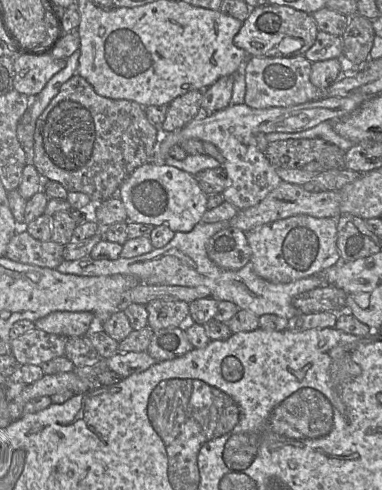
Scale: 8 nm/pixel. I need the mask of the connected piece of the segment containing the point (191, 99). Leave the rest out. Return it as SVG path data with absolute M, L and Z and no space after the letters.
M192 90L175 98L168 106L166 118L161 127L166 132L180 129L201 113L203 91Z

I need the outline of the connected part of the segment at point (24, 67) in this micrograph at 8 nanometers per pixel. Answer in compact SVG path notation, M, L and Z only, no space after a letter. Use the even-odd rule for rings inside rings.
M51 54L16 55L13 59L13 89L26 96L35 96L65 66L66 59L54 58Z

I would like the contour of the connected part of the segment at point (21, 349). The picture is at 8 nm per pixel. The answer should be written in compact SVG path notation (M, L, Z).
M33 329L18 338L11 339L8 351L19 366L40 366L54 358L64 356L66 339Z

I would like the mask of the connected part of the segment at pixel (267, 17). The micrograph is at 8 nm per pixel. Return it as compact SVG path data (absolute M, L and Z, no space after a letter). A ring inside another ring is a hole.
M260 6L251 9L248 18L242 23L241 29L233 39L235 46L248 54L254 57L292 58L304 56L315 43L319 30L311 14L288 6ZM284 38L296 39L301 43L301 47L292 54L284 55L279 50L279 44Z

